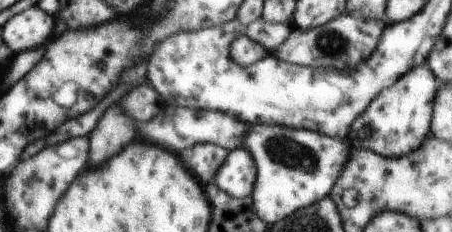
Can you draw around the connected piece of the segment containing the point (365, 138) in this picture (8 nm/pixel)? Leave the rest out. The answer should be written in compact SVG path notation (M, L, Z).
M418 67L408 73L408 79L400 79L394 83L394 87L388 87L382 91L374 103L366 109L364 115L360 115L352 127L350 127L350 143L356 149L370 149L382 157L404 157L412 151L416 151L424 139L430 133L430 119L432 119L432 101L434 101L434 91L436 91L436 77L428 67Z

